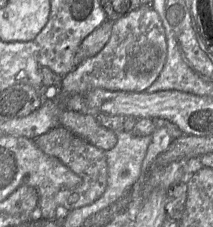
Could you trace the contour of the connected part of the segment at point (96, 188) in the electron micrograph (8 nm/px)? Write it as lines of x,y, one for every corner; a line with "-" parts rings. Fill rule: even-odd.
56,126
47,133
35,138
34,142
45,154
59,159
82,179
79,186
68,191
62,191
56,196
60,211
69,211
92,204
103,195
108,182
108,165
104,150
92,145
62,126

